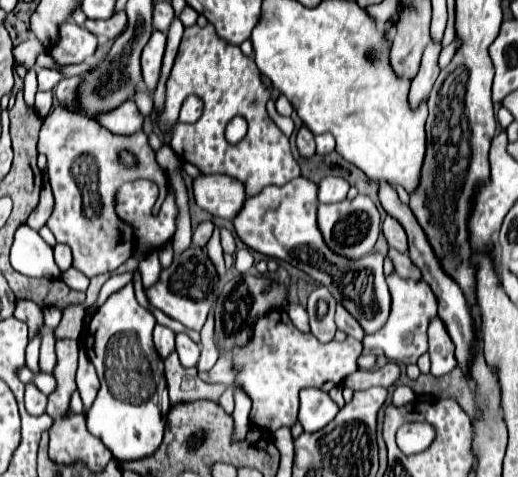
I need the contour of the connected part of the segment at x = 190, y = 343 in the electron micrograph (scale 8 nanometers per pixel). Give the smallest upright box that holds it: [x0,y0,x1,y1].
[176,332,201,368]

